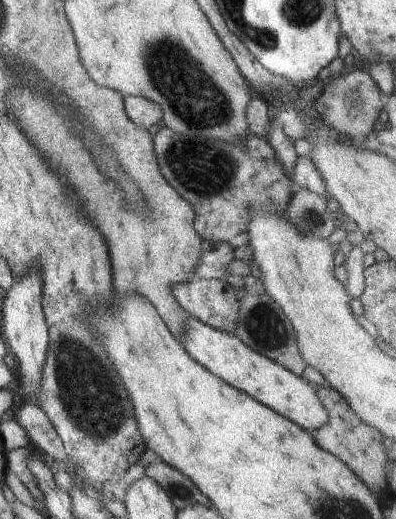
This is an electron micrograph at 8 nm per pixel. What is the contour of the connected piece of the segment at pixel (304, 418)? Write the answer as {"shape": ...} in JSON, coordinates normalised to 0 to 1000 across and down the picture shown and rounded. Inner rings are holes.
{"shape":[[[482,607],[475,615],[472,638],[457,661],[472,672],[472,680],[492,688],[503,703],[528,711],[533,719],[543,719],[593,750],[614,753],[717,805],[732,807],[783,836],[828,817],[833,807],[826,790],[801,765],[798,744],[697,696],[649,680],[604,657],[593,645],[545,636]]]}

